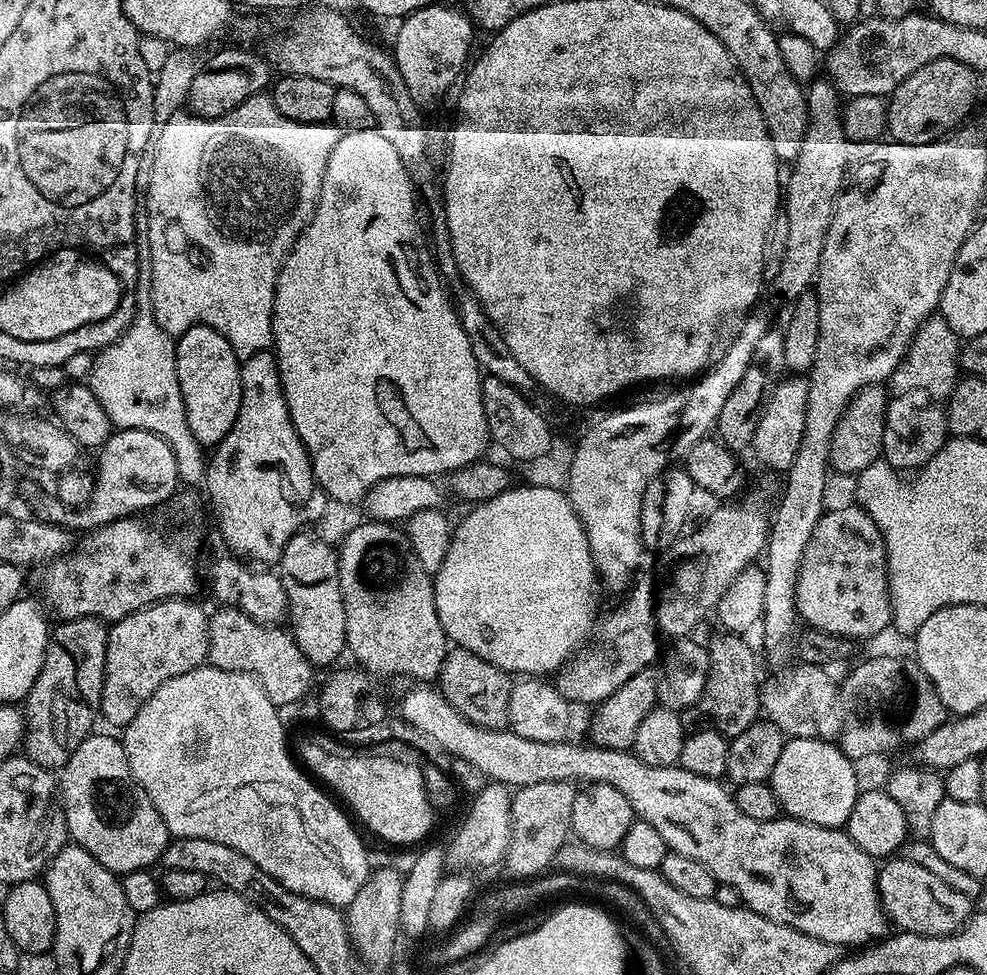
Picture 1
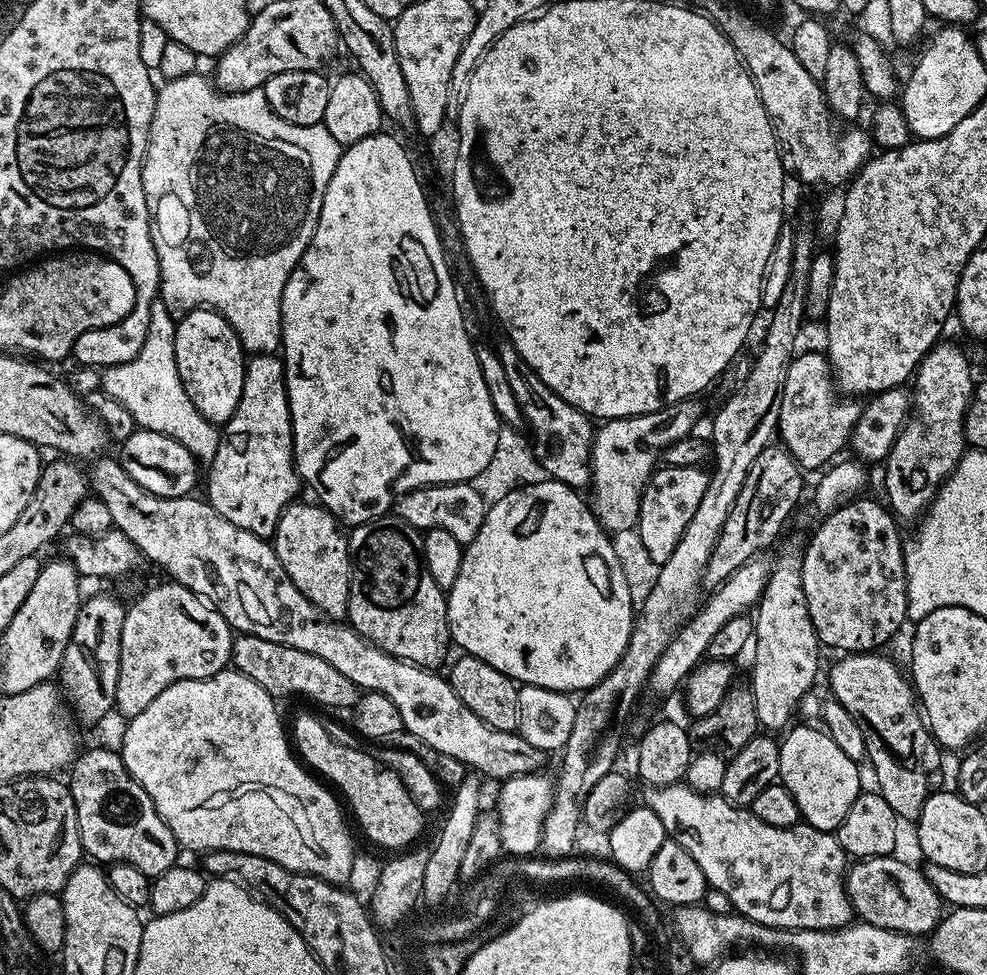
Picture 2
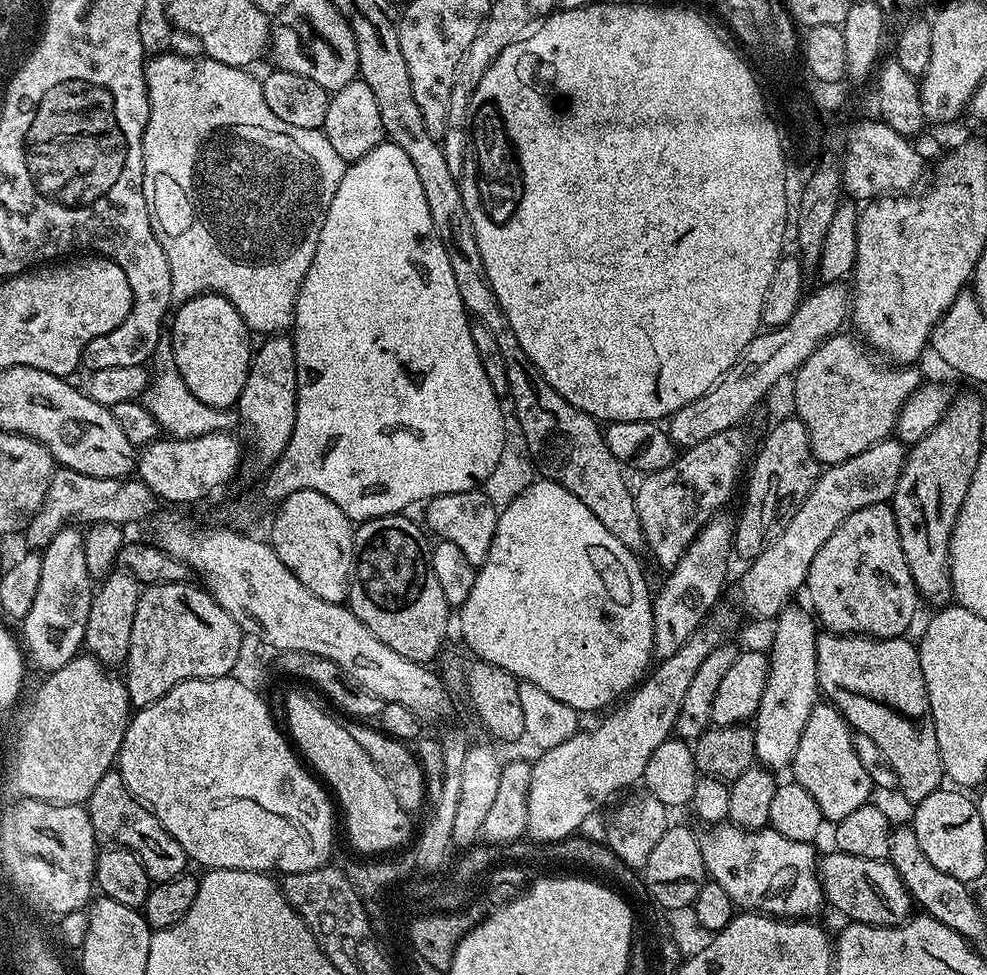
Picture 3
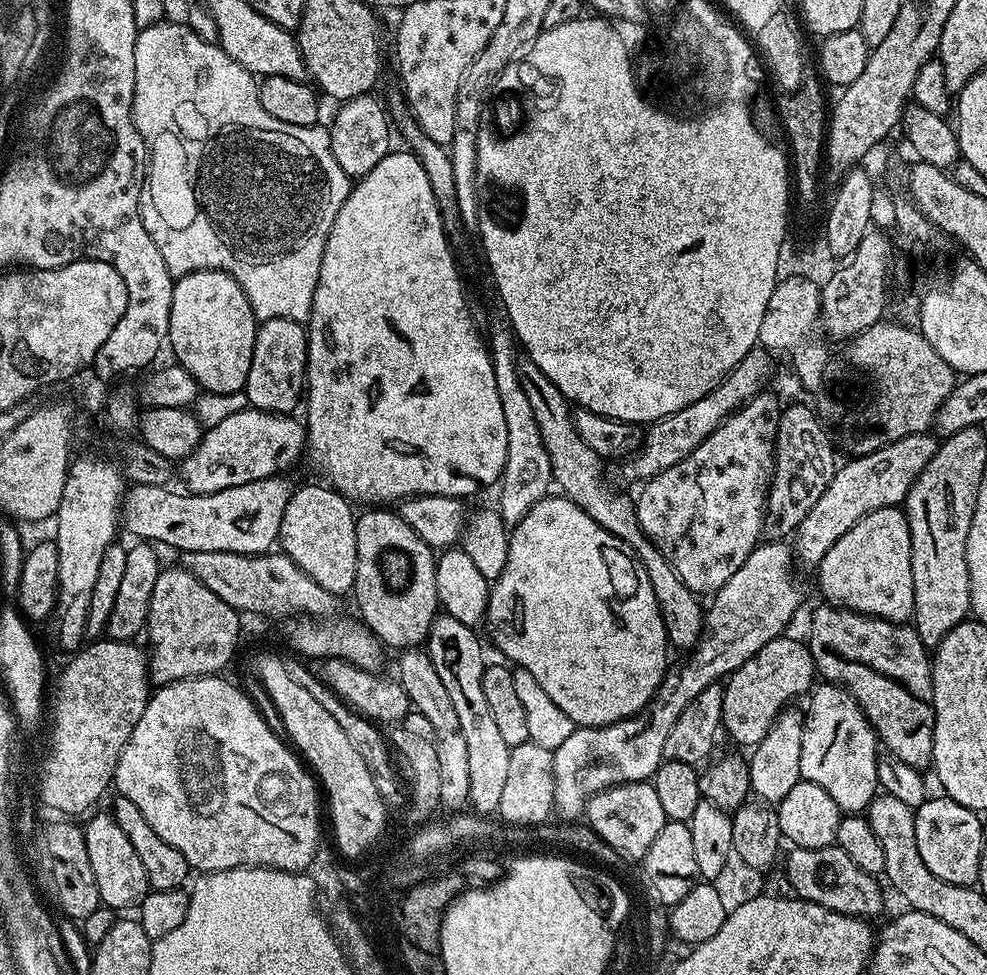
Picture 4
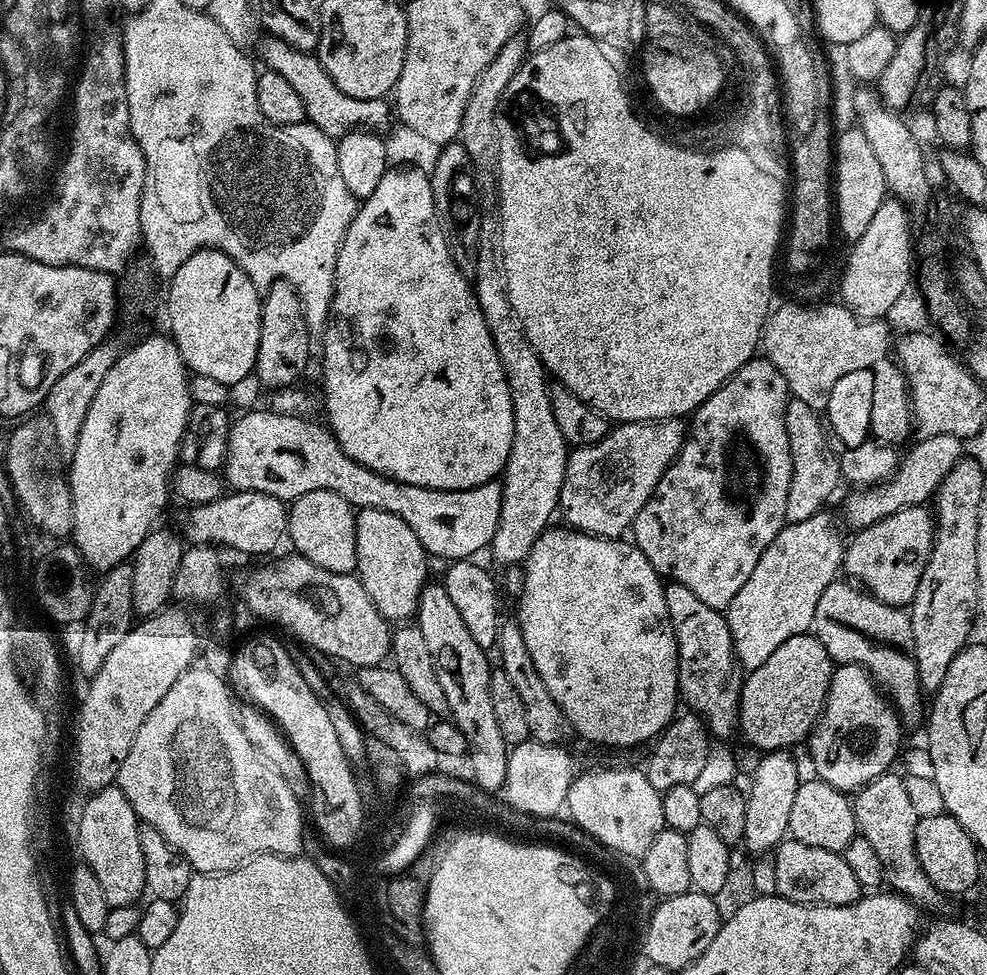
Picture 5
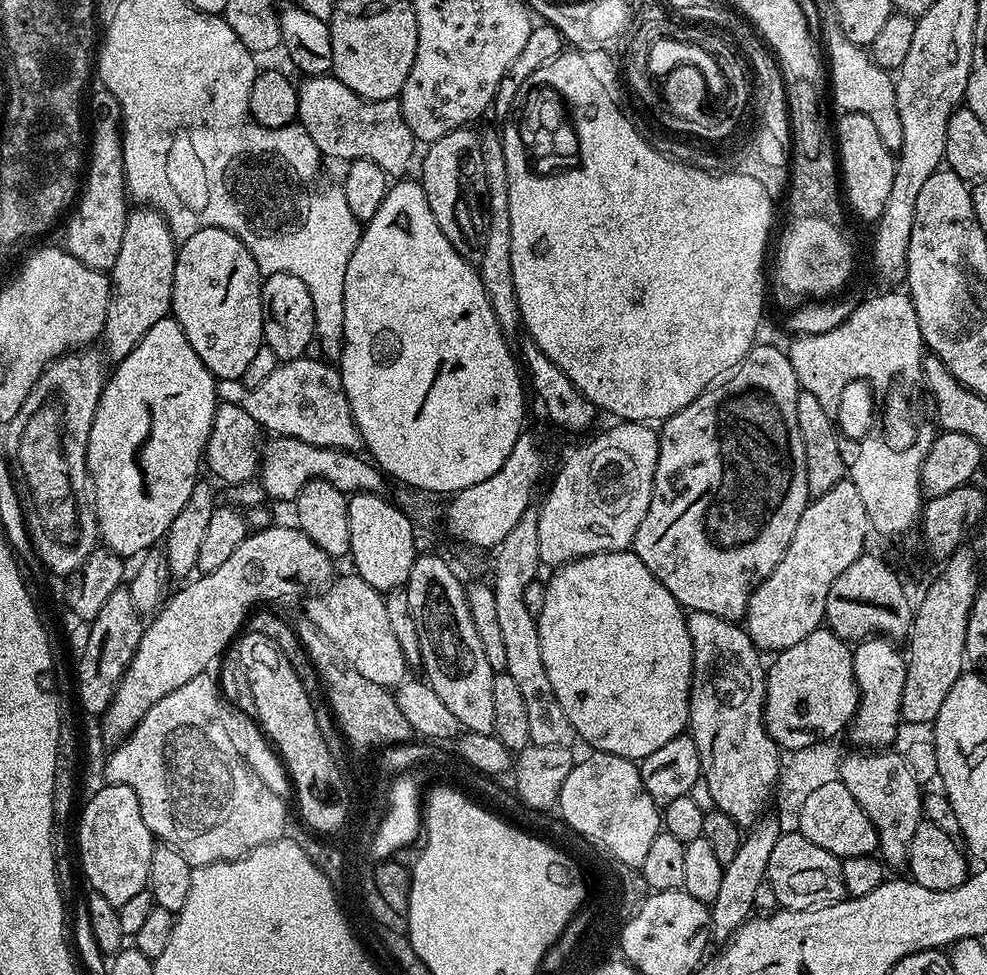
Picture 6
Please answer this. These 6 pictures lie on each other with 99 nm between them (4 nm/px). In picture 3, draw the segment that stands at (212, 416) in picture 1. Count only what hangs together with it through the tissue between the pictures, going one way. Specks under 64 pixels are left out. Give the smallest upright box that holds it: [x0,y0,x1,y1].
[170,292,254,407]

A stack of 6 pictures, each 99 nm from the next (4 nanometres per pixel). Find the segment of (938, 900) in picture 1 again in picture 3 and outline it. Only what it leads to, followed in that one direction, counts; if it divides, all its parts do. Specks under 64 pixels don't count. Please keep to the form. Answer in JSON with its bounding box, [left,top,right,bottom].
[818,850,914,928]

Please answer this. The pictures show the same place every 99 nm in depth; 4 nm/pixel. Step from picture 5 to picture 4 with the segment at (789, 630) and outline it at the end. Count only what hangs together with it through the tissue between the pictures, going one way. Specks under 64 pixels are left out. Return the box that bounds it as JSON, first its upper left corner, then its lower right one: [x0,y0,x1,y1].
[552,542,800,818]

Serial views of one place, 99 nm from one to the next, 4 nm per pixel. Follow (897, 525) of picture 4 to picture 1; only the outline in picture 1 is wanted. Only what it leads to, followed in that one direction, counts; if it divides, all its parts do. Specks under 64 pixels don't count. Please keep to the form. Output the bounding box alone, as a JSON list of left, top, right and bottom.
[796,506,892,642]

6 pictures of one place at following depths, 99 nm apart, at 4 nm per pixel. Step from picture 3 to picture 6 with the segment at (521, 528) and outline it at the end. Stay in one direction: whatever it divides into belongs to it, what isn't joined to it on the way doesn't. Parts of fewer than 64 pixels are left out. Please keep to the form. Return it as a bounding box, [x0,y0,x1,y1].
[536,550,692,761]

